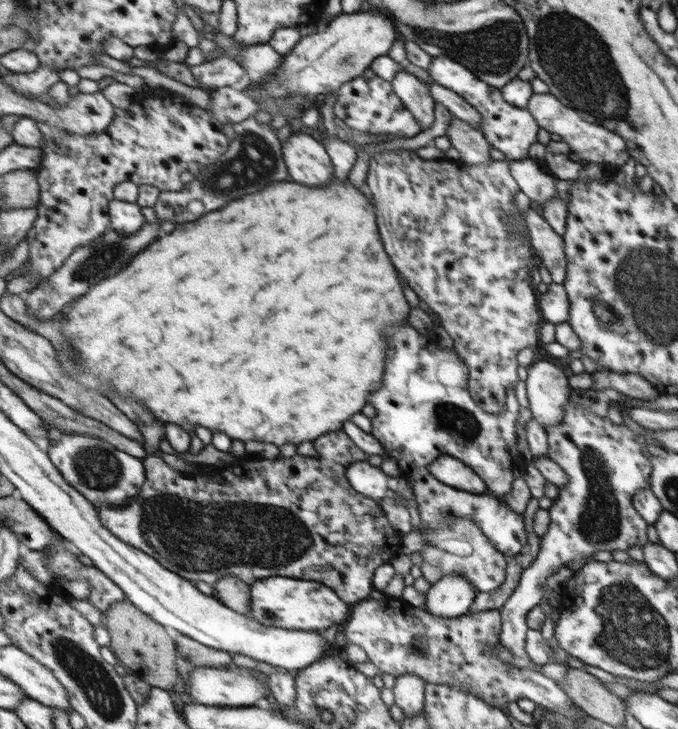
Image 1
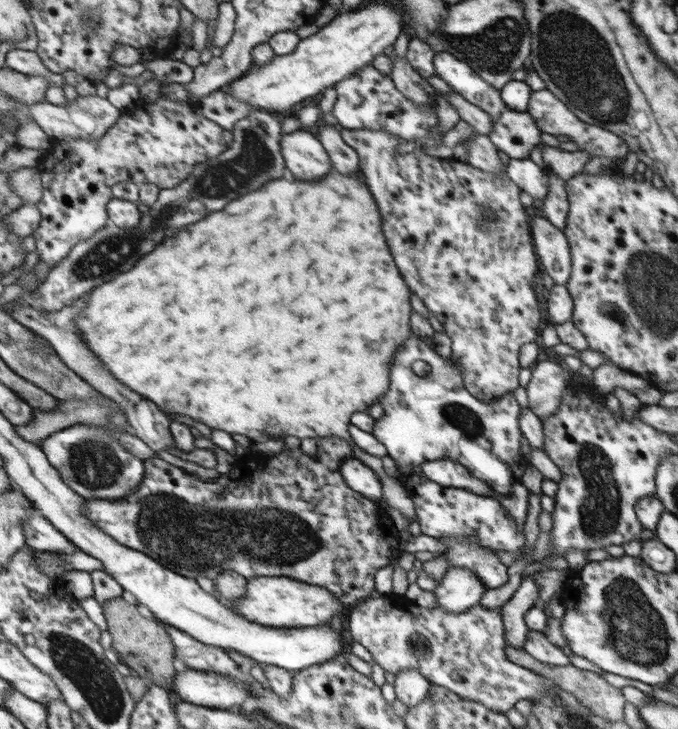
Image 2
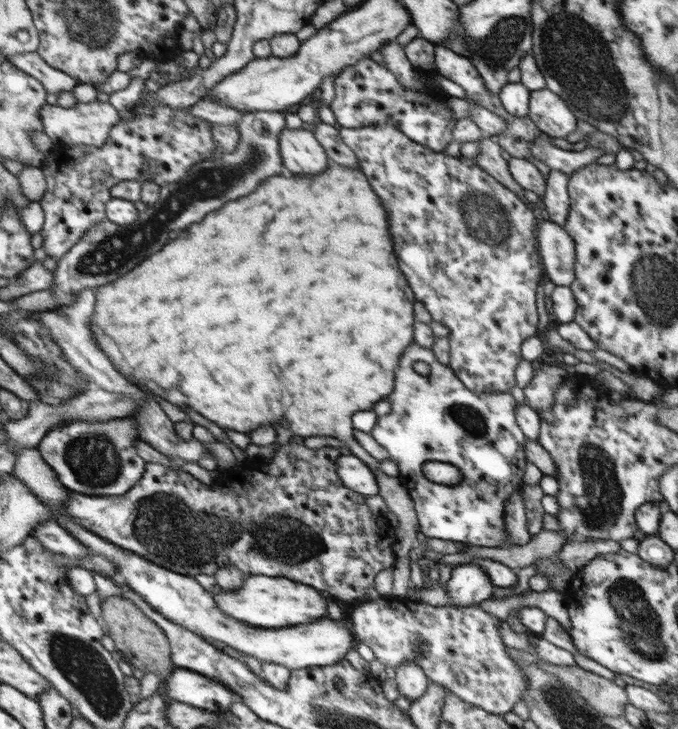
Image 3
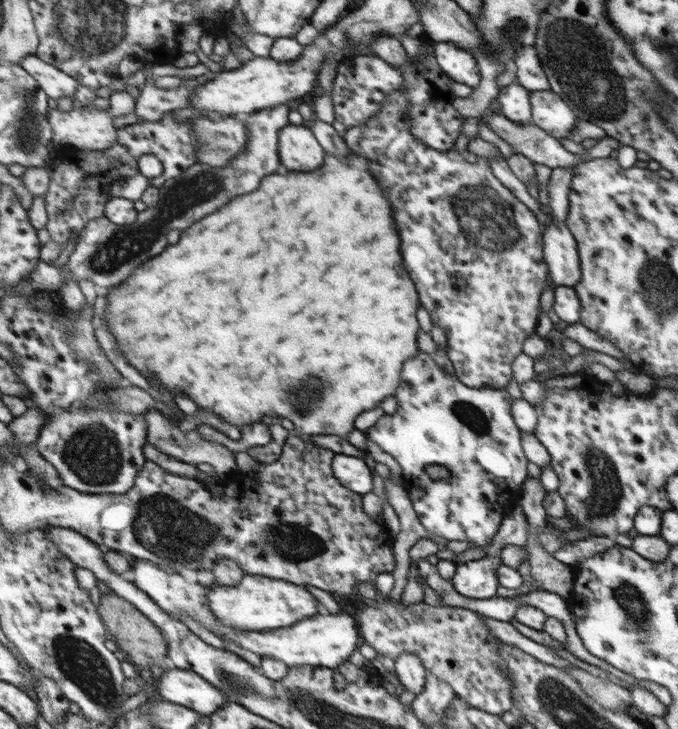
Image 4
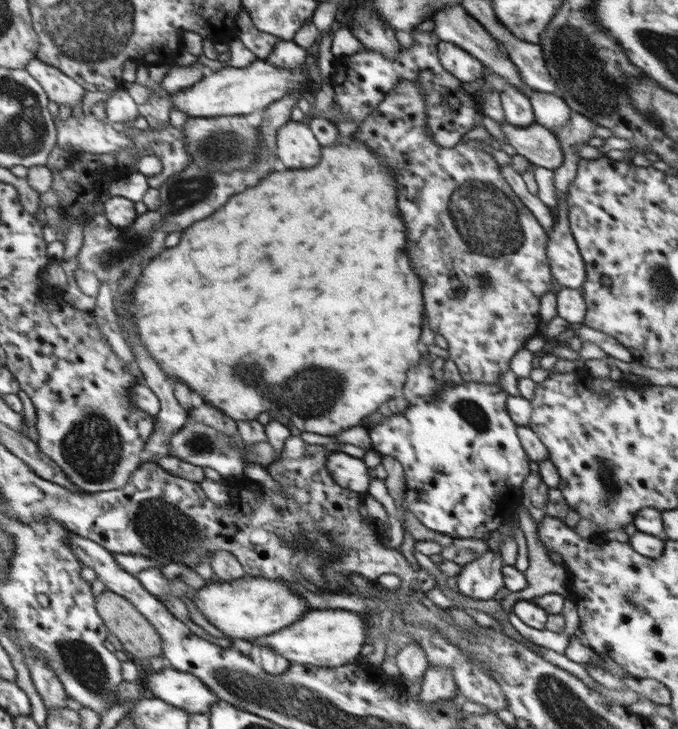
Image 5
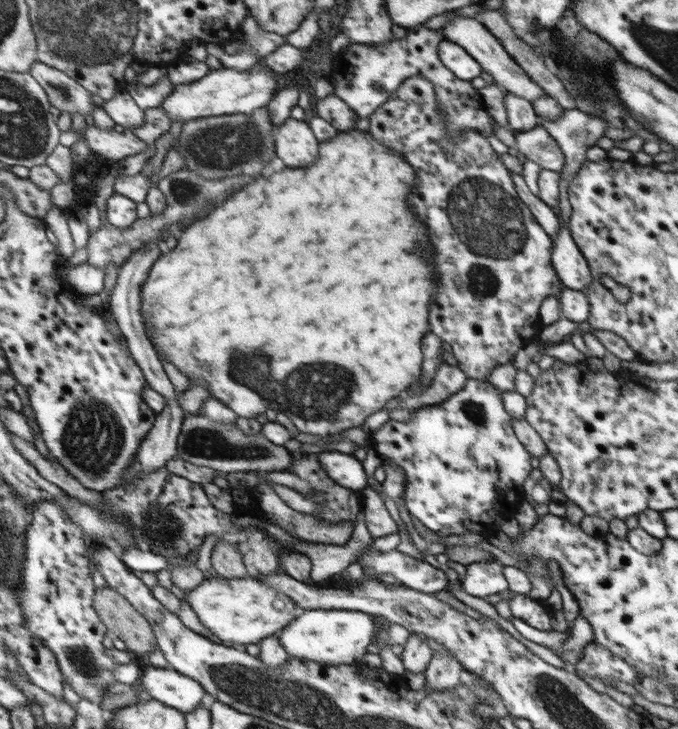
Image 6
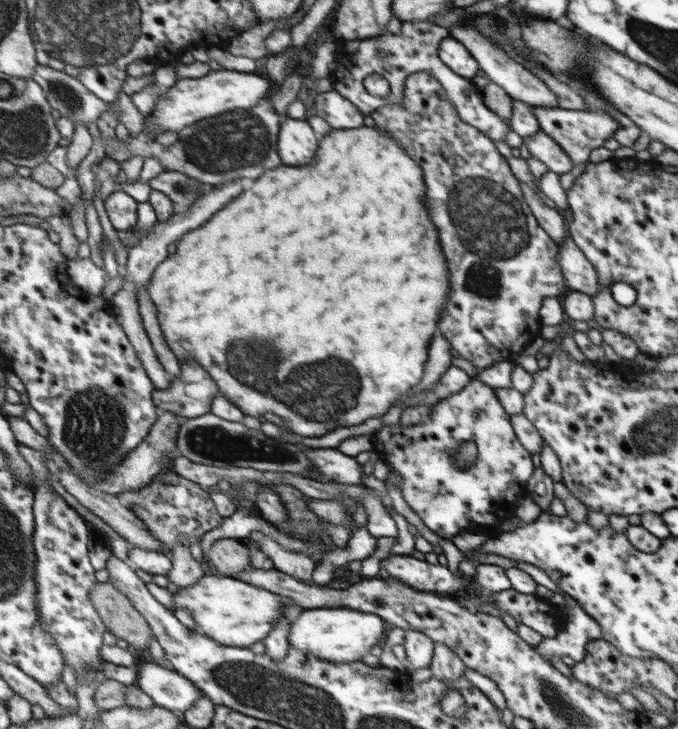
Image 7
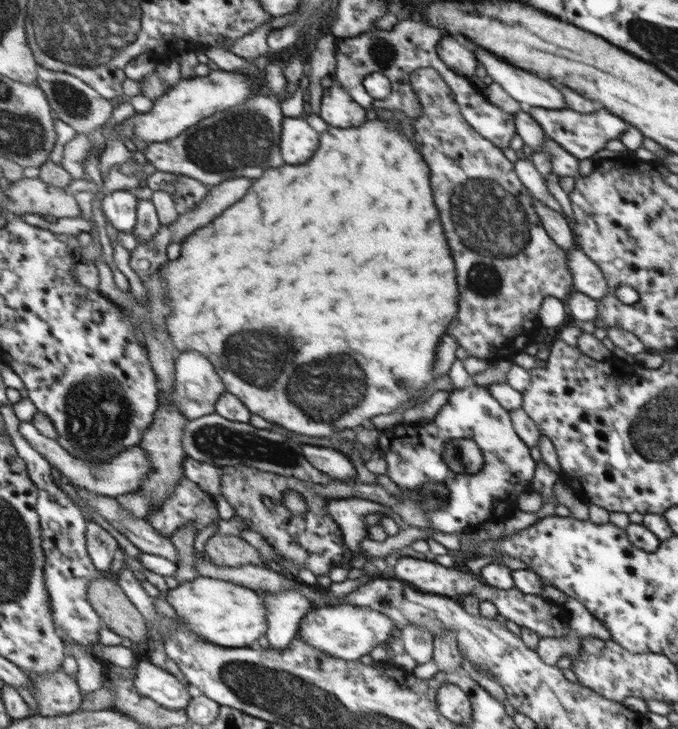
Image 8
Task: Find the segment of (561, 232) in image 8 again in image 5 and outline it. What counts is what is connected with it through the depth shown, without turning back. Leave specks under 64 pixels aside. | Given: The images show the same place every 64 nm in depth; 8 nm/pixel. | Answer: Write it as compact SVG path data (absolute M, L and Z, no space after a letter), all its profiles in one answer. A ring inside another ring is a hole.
M502 165L503 177L510 182L510 186L516 194L521 196L522 202L529 206L529 209L536 216L537 222L540 222L546 230L552 230L554 228L554 216L550 212L549 206L544 204L537 196L532 195L526 188L526 183L522 179L522 175L514 170L514 167L510 165Z

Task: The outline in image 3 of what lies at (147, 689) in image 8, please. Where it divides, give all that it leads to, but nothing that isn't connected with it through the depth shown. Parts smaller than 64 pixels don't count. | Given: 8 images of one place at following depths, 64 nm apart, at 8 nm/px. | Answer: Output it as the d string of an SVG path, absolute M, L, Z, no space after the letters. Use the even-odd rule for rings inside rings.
M176 668L167 677L164 691L171 701L182 702L210 712L221 713L235 702L240 702L240 696L234 696L227 686L190 669Z

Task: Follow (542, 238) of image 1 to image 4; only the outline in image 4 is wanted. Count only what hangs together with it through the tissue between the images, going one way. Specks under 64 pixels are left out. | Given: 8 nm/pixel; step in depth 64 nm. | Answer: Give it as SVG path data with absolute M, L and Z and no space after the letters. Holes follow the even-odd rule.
M564 224L546 225L545 258L551 277L557 285L574 287L582 281L582 266L576 237Z

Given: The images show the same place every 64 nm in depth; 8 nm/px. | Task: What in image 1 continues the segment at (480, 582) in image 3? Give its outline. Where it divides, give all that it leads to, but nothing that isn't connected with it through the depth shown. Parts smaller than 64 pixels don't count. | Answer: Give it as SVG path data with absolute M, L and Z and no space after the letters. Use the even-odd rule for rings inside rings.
M460 573L439 577L425 593L424 609L444 618L466 614L477 598L475 586Z

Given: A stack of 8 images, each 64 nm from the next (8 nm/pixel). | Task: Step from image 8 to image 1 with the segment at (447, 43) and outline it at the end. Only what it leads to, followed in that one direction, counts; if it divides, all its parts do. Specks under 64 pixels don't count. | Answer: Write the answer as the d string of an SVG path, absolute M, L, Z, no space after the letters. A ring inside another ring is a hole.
M440 55L431 60L428 74L439 86L456 92L482 115L480 131L484 133L486 140L493 148L505 154L508 161L527 160L528 150L537 141L540 129L536 119L530 114L528 108L518 108L506 102L500 89L479 80L468 68L464 67L463 64L452 60L449 56Z

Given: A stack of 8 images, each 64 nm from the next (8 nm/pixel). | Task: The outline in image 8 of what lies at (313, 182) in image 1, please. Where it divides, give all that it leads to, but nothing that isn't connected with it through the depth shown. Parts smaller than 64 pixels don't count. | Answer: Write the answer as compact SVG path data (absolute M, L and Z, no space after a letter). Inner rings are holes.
M283 117L279 147L285 164L304 164L318 148L318 134L300 117Z

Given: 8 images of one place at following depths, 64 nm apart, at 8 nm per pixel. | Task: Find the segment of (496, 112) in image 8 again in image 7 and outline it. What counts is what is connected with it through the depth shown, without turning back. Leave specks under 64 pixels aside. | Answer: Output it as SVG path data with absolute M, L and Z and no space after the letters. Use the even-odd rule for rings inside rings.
M402 22L399 34L384 33L359 41L342 41L338 47L337 65L331 75L334 90L345 95L361 113L371 115L377 108L386 104L399 104L405 94L405 82L412 74L428 72L441 82L447 97L456 108L459 117L470 126L476 127L482 134L493 138L494 142L504 141L511 130L511 120L503 119L484 104L481 89L473 82L454 74L440 57L441 42L448 37L448 30L430 22ZM378 74L385 78L390 86L390 93L384 97L374 97L366 91L364 79L368 75Z

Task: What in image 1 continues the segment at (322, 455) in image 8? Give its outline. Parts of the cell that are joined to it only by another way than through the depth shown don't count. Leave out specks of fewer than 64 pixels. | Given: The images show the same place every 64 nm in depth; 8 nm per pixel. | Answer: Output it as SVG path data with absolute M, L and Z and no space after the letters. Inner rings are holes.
M365 460L352 462L346 467L346 479L356 492L366 498L382 499L388 494L388 476L380 467L366 464Z

